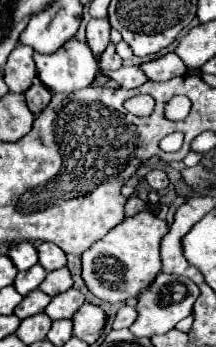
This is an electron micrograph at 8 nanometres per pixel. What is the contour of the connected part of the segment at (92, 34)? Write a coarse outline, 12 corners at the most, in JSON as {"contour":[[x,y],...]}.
{"contour":[[91,18],[87,44],[93,54],[101,54],[109,44],[109,22]]}

